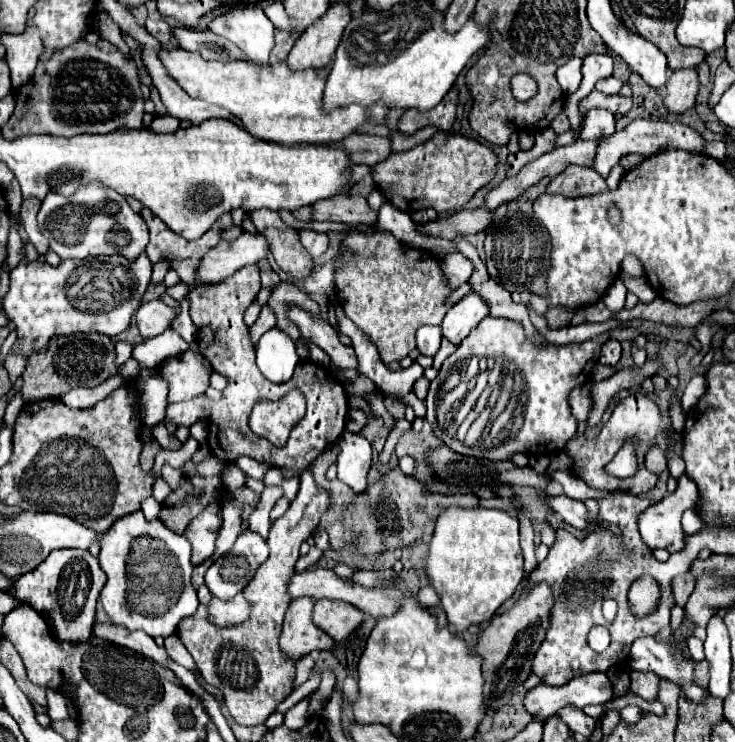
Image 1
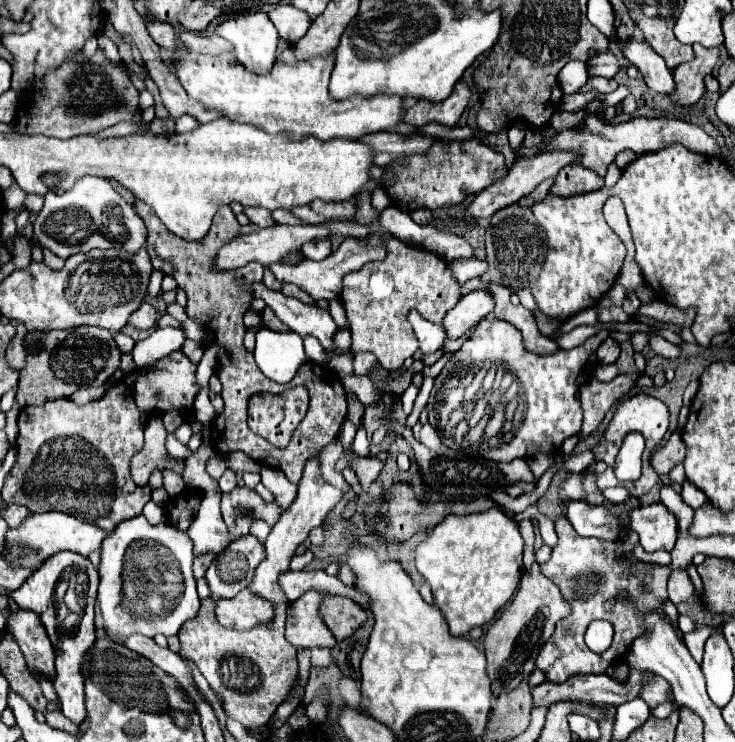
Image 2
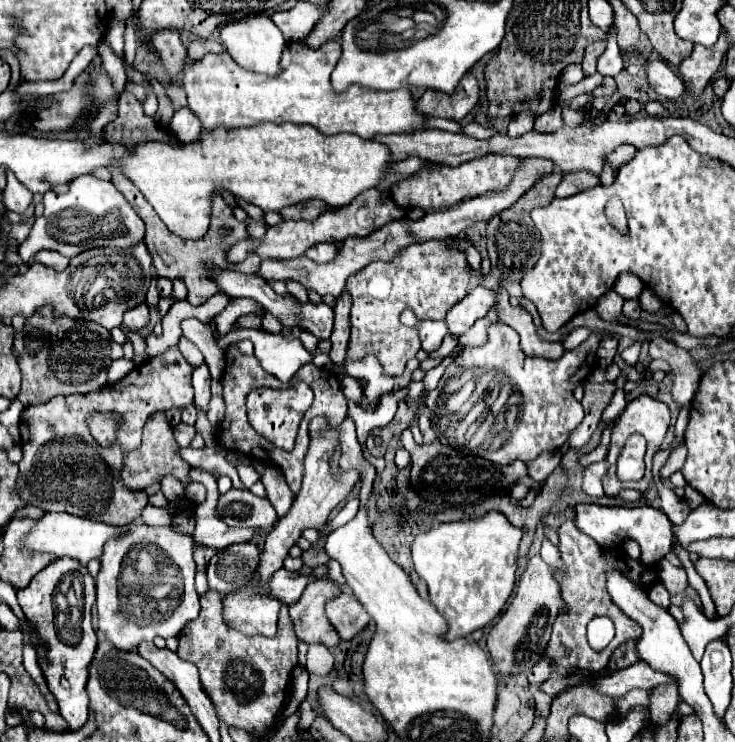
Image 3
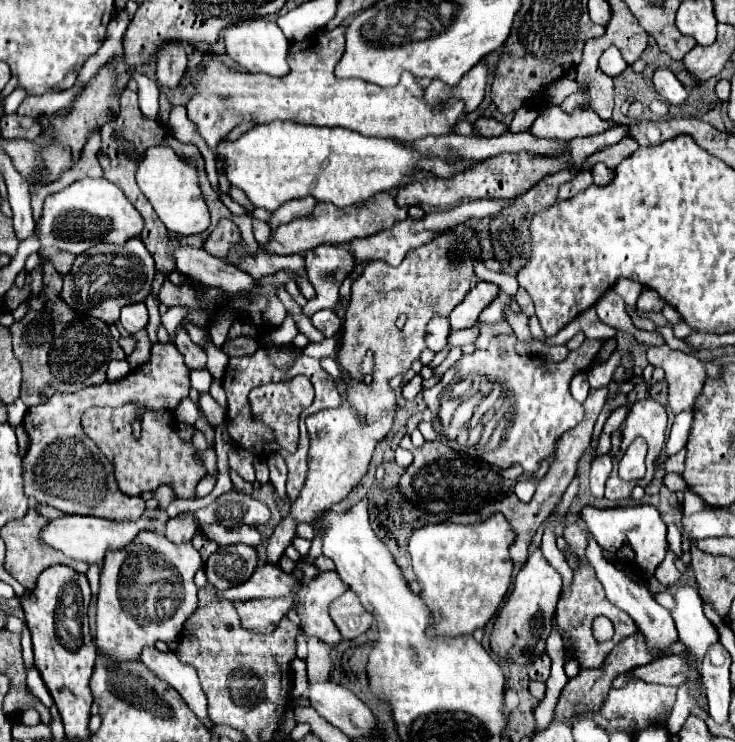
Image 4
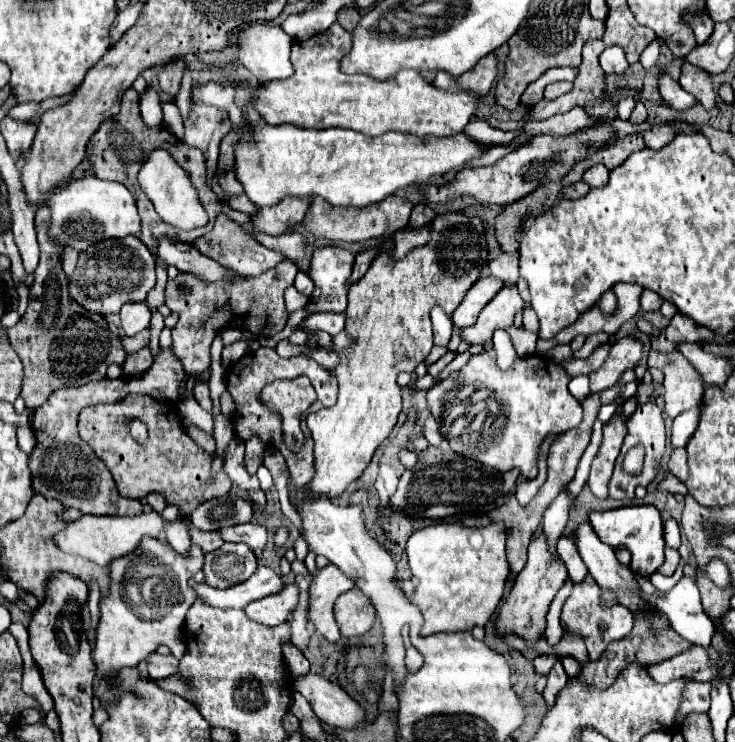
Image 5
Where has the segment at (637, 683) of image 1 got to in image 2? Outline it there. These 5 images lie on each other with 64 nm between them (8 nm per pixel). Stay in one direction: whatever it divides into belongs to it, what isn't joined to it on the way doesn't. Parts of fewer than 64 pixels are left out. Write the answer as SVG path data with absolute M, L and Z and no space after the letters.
M654 674L654 678L650 682L644 682L639 697L650 708L656 708L658 704L666 704L666 702L670 702L670 684L664 678Z

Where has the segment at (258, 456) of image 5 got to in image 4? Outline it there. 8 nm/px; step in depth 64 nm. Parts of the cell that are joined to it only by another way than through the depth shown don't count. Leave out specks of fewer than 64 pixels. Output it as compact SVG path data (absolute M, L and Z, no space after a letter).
M232 448L228 452L229 467L234 468L239 476L249 483L256 480L254 460L256 460L256 454L250 450L244 450L244 448L235 451Z

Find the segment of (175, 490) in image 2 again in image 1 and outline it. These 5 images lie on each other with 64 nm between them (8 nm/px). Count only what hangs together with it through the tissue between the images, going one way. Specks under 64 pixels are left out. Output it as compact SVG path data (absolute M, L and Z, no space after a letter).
M164 464L164 466L162 466L162 478L170 484L170 488L172 488L172 490L176 490L176 488L180 486L182 472L180 472L180 470L174 470L174 468L172 468L172 466L168 466L168 464Z

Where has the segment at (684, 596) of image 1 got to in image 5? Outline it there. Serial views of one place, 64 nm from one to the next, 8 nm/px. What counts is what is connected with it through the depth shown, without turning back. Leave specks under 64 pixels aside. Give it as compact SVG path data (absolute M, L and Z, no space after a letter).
M666 546L666 560L664 560L664 564L658 568L657 572L665 576L671 576L676 572L678 564L680 564L680 554L678 554L678 550Z

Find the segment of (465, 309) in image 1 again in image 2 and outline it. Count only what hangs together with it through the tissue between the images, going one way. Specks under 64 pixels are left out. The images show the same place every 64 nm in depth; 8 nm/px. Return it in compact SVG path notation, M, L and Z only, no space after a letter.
M474 290L458 300L458 304L446 314L442 326L446 328L448 338L454 340L472 330L492 310L494 310L492 294L486 290Z

